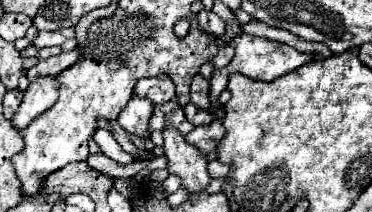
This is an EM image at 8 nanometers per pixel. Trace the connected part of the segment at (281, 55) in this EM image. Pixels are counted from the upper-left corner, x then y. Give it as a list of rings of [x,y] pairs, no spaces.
[[[241,34],[237,38],[233,38],[229,42],[229,46],[235,50],[235,56],[233,60],[223,66],[223,68],[215,68],[213,70],[213,76],[209,78],[209,98],[213,102],[213,110],[217,110],[221,104],[219,104],[219,94],[227,88],[227,80],[233,72],[239,72],[243,76],[249,76],[251,80],[261,80],[261,82],[271,82],[303,64],[309,62],[309,56],[315,56],[315,54],[303,54],[287,44],[281,44],[281,42],[271,42],[267,38],[259,38],[259,36],[247,36],[247,34]]]

